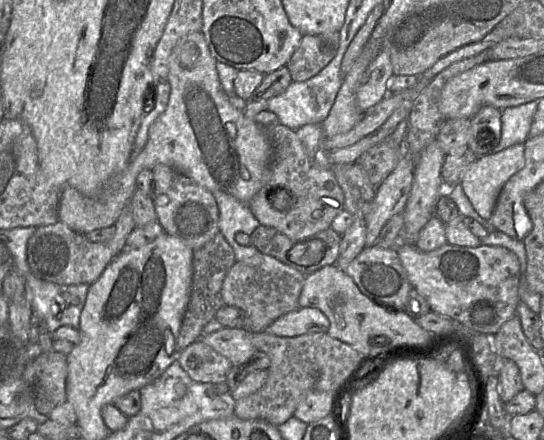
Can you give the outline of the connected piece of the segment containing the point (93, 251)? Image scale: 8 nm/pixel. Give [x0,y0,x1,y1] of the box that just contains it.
[27,204,136,285]

